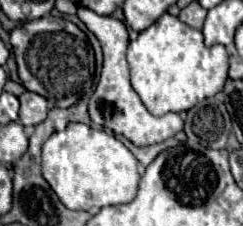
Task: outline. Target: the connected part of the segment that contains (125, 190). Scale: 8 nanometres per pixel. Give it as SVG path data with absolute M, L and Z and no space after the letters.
M77 122L69 124L63 132L51 134L43 144L41 172L69 210L127 204L135 198L139 186L139 170L131 150L113 134Z

